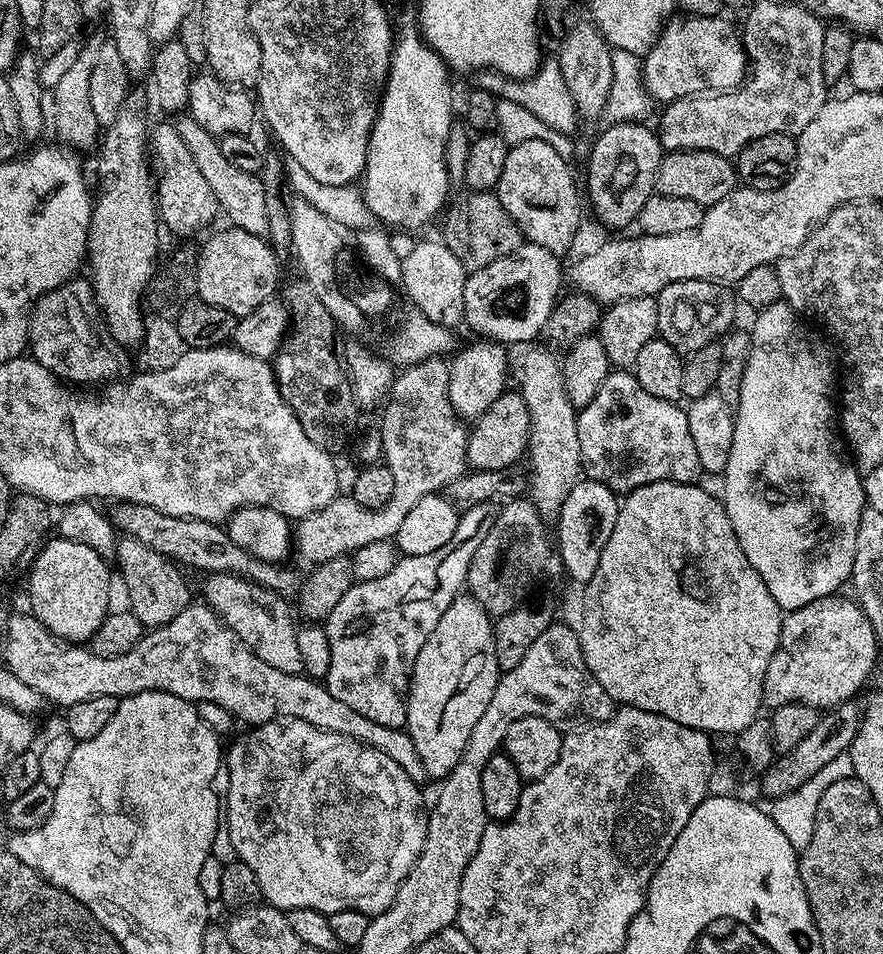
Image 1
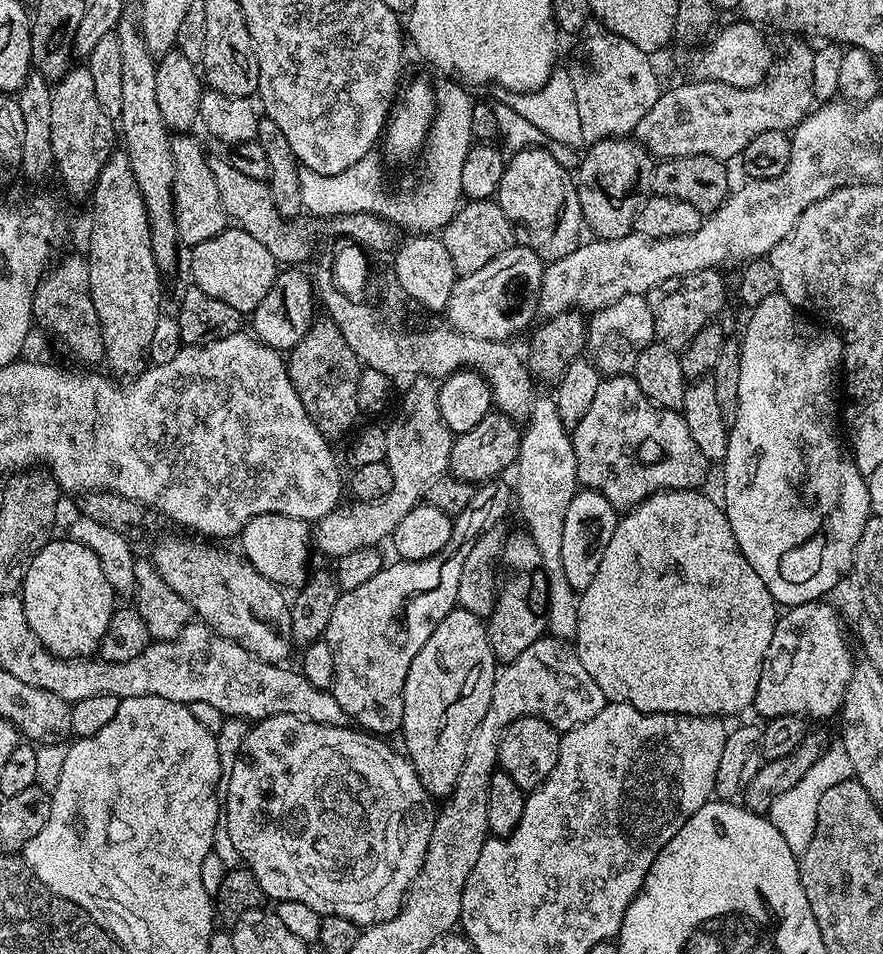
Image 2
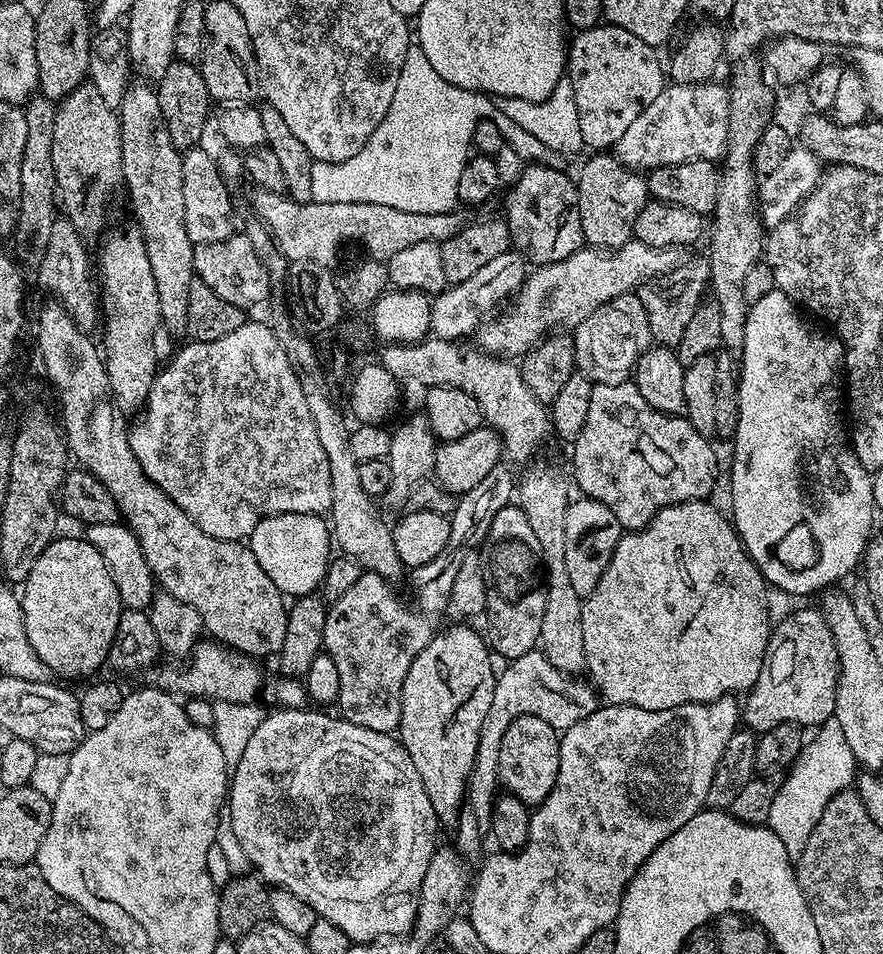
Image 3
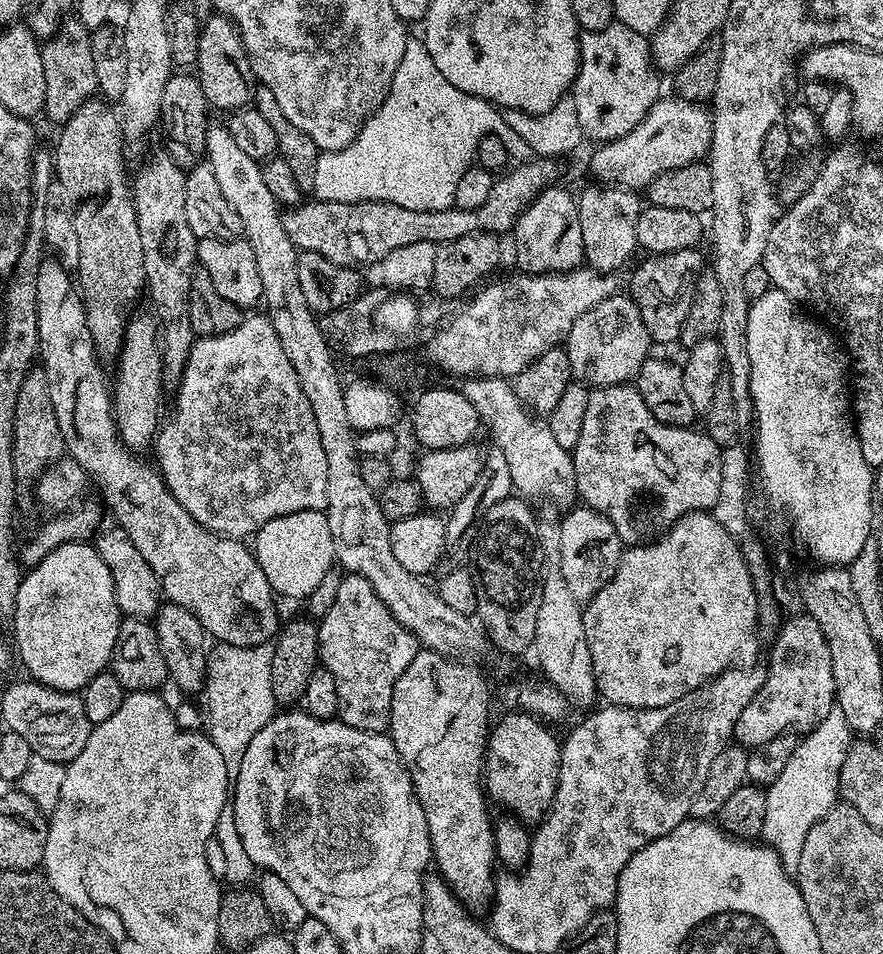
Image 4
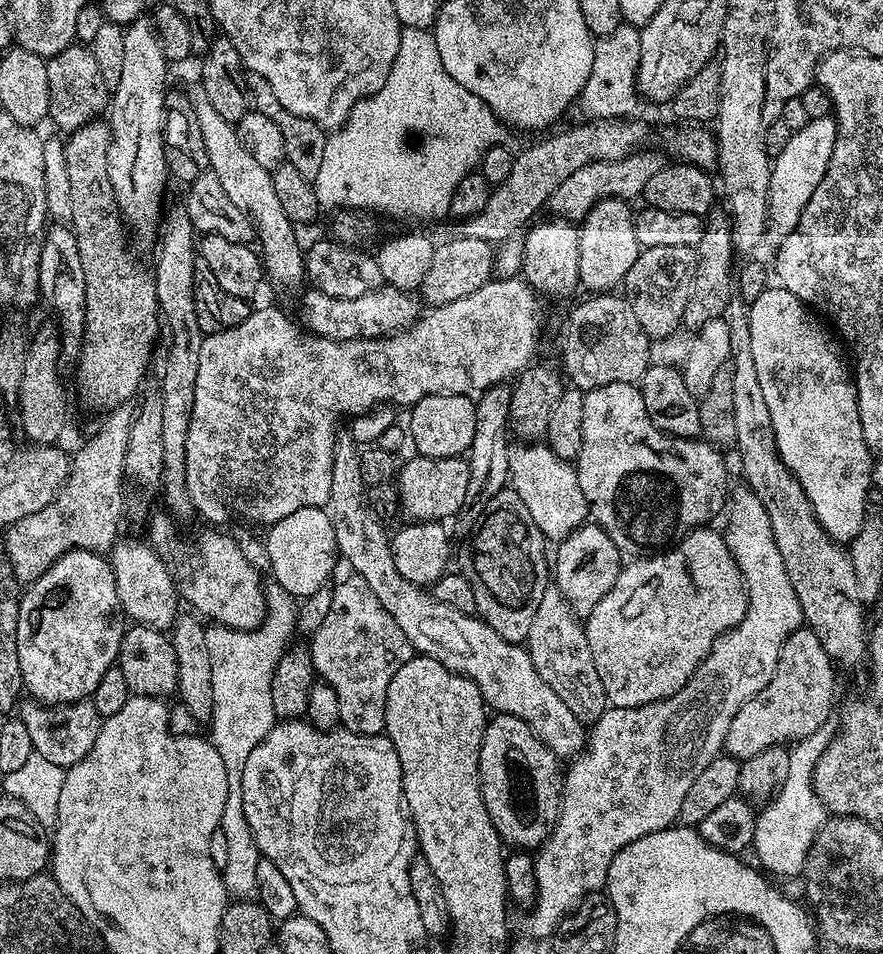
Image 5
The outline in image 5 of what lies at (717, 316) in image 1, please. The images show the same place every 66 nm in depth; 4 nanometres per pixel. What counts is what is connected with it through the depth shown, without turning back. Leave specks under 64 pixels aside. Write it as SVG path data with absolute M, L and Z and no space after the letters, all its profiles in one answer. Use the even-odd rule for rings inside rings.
M650 246L643 249L638 262L630 266L622 292L649 341L664 340L681 331L686 298L690 298L694 282L696 258L696 250L690 246Z

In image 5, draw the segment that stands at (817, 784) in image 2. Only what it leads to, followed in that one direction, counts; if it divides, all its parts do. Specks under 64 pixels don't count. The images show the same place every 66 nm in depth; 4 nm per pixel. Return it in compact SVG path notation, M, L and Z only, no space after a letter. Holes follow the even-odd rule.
M829 718L825 724L818 726L818 730L814 730L814 734L795 741L790 748L790 770L786 770L786 782L782 782L775 796L759 809L751 851L756 852L757 858L760 859L759 867L773 877L799 877L803 873L806 854L818 830L830 815L818 798L812 779L818 758L822 758L830 742L836 738L837 731L837 721Z

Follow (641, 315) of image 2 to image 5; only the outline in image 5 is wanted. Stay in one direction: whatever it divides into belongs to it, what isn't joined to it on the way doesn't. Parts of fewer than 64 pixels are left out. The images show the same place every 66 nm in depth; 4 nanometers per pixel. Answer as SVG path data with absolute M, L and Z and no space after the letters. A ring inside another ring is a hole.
M592 294L584 299L588 300L582 301L568 316L567 379L571 387L587 390L610 386L610 382L639 385L653 356L648 349L648 336L638 318L634 318L627 299L620 294Z

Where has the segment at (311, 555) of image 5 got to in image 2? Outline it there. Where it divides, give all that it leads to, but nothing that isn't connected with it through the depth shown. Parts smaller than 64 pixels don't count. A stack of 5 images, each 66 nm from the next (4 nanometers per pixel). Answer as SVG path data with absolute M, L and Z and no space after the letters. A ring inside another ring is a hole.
M258 514L254 518L250 518L250 522L246 522L246 526L240 531L238 543L240 543L238 545L239 551L245 560L249 560L252 563L254 570L258 570L258 574L262 574L270 582L279 584L281 589L295 590L310 575L308 548L310 552L314 544L314 532L310 527L309 521L290 518L286 514Z

